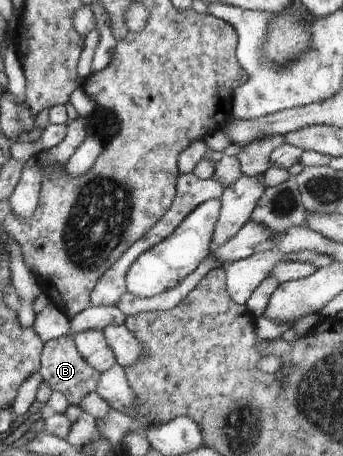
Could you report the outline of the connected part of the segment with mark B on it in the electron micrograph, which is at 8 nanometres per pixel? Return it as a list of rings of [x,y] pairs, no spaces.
[[[70,333],[43,343],[39,371],[43,382],[46,382],[53,392],[64,394],[69,405],[78,405],[86,394],[92,394],[100,378],[100,373],[80,356]]]

